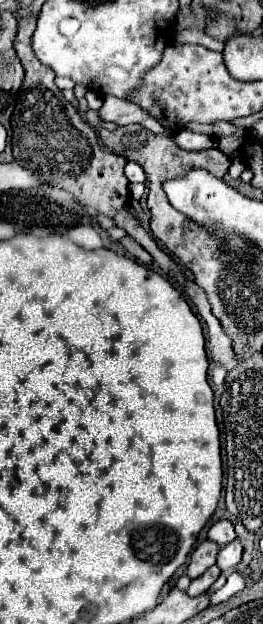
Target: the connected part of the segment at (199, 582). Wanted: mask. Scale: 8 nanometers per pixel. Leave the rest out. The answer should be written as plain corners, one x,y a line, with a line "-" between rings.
212,565
210,569
206,569
200,577
196,577
192,583
190,583
190,587
188,587
188,595
190,597
196,597
196,595
202,595
202,593
206,593
208,589
210,589
210,585
216,581
216,577
220,575
220,569
218,569
218,565

